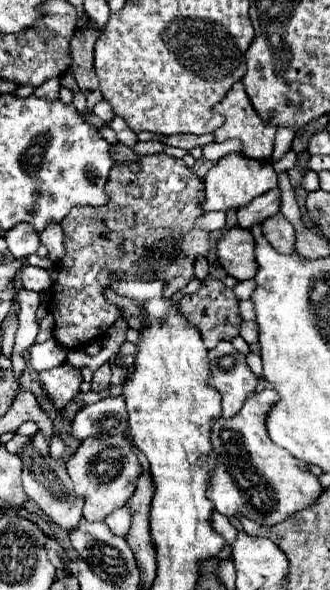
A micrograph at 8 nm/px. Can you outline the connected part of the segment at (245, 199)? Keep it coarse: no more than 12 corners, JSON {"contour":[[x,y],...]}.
{"contour":[[219,159],[203,211],[241,209],[277,187],[271,163]]}

